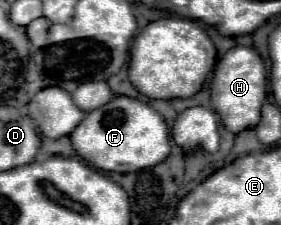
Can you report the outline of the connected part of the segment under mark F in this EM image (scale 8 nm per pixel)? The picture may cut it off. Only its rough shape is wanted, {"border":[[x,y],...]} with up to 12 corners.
{"border":[[124,95],[86,113],[70,141],[96,169],[132,173],[170,153],[150,105]]}

